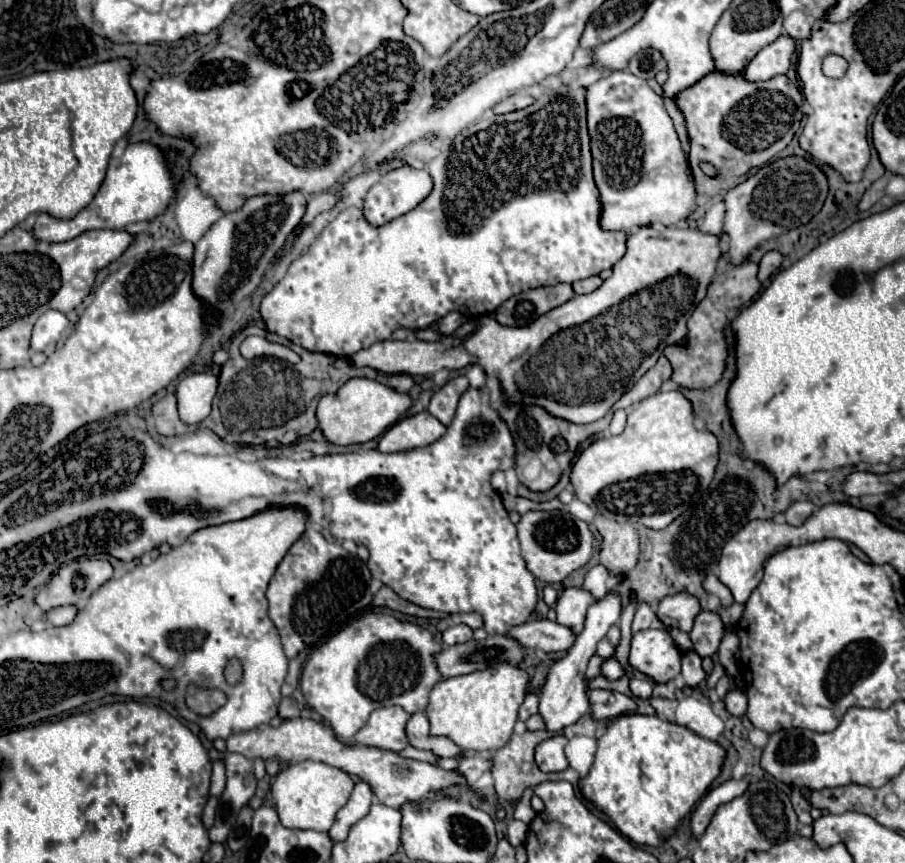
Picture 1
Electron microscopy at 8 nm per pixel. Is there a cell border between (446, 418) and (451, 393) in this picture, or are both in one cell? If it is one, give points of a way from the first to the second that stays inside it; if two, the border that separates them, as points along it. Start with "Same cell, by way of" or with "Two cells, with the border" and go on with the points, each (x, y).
Same cell, by way of (449, 405)

